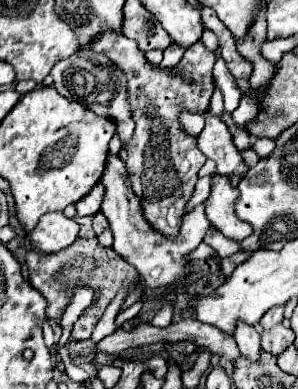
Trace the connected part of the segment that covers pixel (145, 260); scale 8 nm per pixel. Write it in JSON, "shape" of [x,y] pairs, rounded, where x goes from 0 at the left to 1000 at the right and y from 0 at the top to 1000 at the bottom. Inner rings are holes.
{"shape":[[[362,396],[356,432],[349,432],[349,447],[342,447],[336,468],[356,483],[356,504],[342,514],[342,540],[336,545],[362,560],[369,586],[383,596],[376,638],[389,648],[403,648],[403,658],[436,684],[450,684],[463,694],[483,735],[497,735],[497,740],[570,735],[570,730],[597,725],[604,715],[651,699],[651,679],[644,679],[644,668],[624,668],[624,658],[644,643],[658,643],[671,622],[685,622],[691,596],[705,586],[705,571],[698,571],[698,555],[691,555],[691,514],[671,519],[664,530],[651,530],[651,540],[638,540],[617,555],[617,571],[611,571],[611,586],[604,586],[597,607],[550,607],[490,566],[483,540],[477,540],[477,519],[443,488],[443,473],[430,463],[423,422],[403,401]]]}

